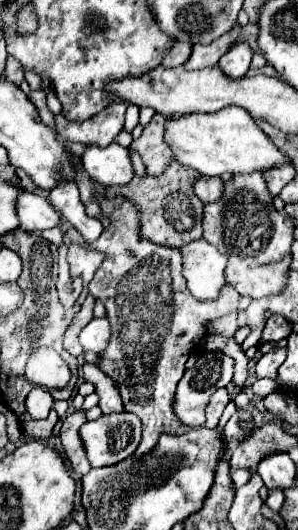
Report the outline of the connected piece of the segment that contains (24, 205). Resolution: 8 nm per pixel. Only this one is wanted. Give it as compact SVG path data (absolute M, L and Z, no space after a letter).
M21 193L17 199L19 229L45 231L59 225L61 215L49 205L49 201L37 193Z

